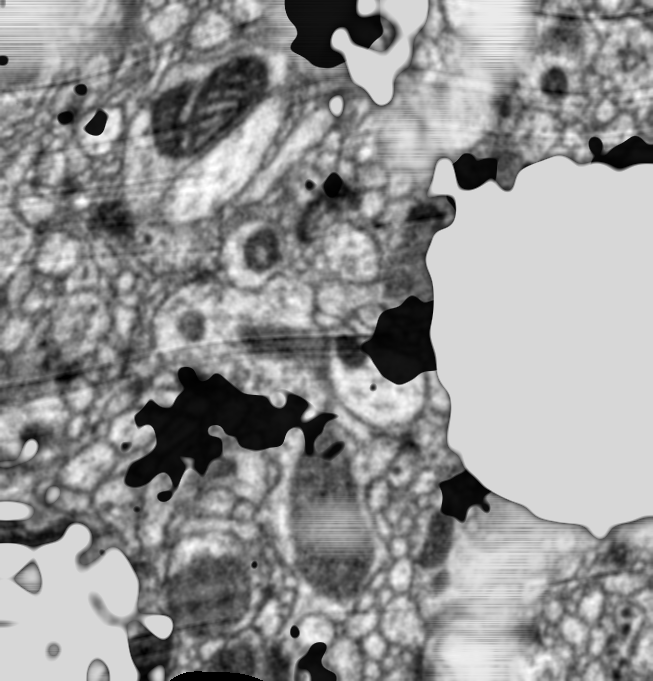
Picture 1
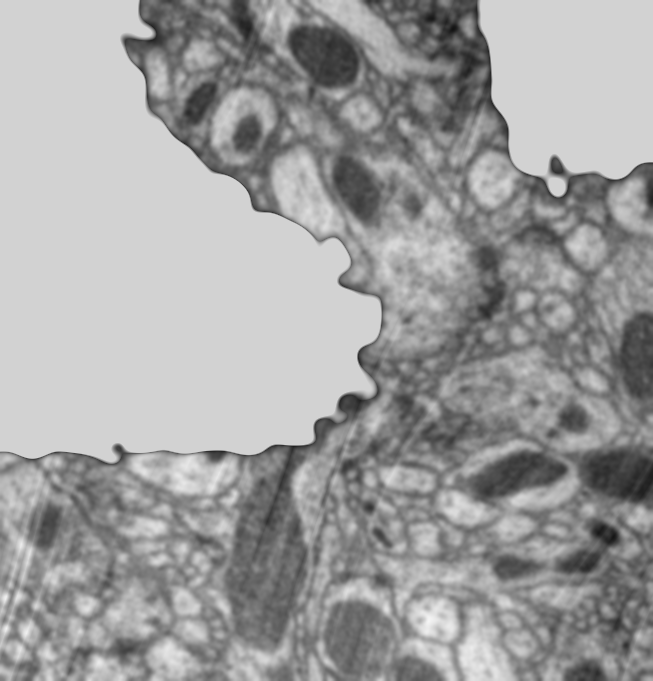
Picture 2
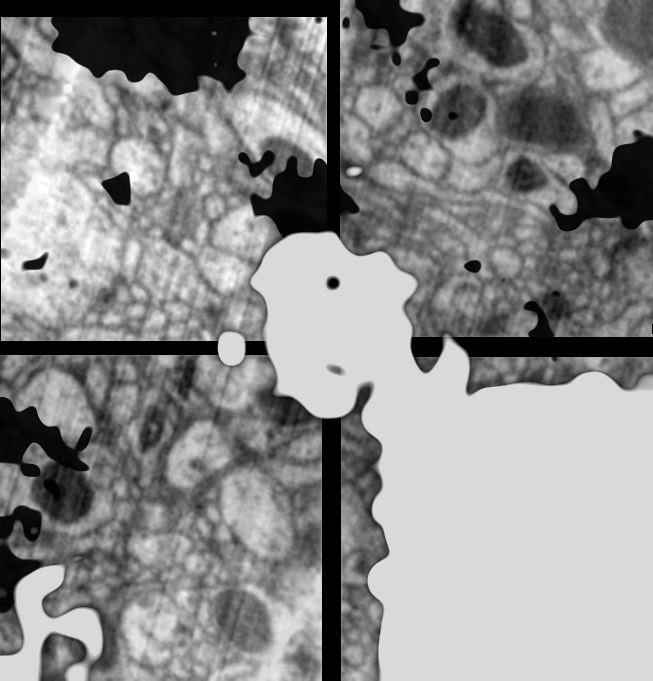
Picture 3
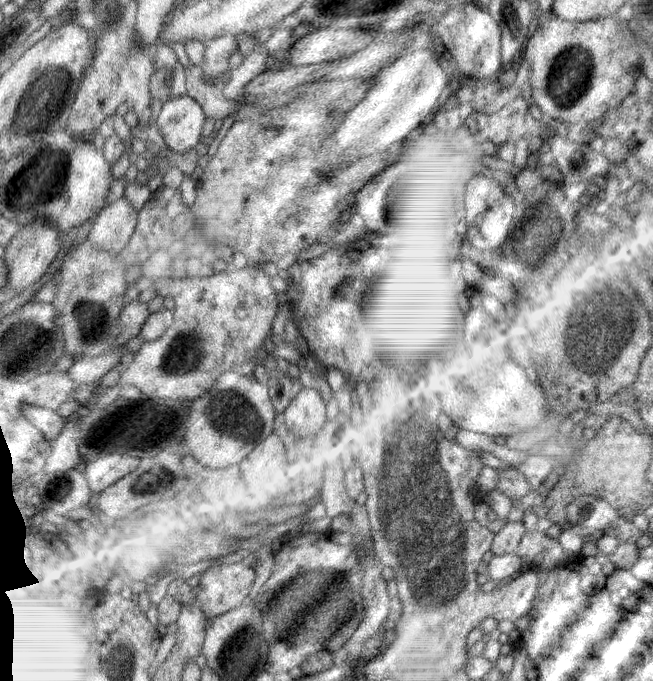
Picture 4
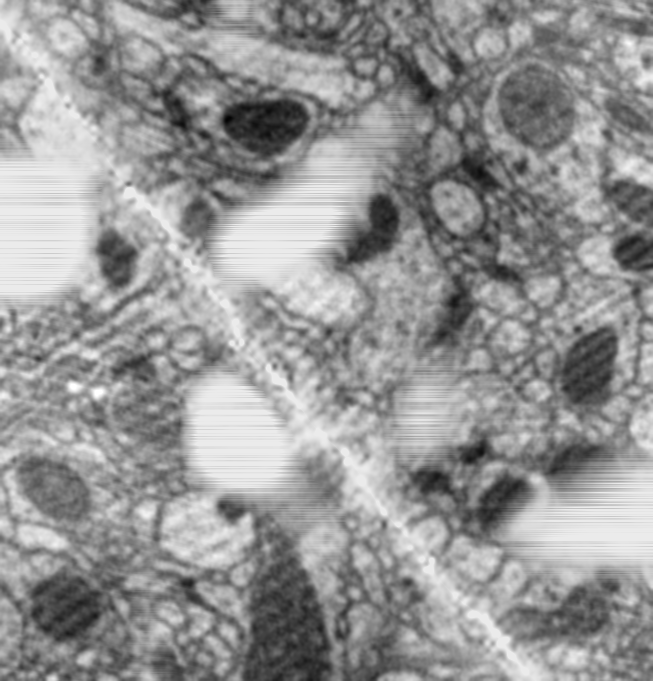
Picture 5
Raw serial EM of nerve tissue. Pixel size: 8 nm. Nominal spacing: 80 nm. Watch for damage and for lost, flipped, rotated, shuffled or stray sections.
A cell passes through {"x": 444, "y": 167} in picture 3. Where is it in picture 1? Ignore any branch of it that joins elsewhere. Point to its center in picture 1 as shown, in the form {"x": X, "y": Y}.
{"x": 85, "y": 472}

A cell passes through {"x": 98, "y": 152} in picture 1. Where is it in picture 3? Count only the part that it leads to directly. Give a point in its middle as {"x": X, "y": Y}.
{"x": 136, "y": 163}

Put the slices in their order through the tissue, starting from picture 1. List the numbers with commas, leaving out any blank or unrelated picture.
1, 5, 2, 4, 3

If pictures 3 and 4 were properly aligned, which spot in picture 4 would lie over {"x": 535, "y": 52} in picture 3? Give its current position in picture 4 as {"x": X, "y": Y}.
{"x": 142, "y": 369}

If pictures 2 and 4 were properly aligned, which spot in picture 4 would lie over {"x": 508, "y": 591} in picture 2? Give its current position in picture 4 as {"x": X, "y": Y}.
{"x": 180, "y": 558}

